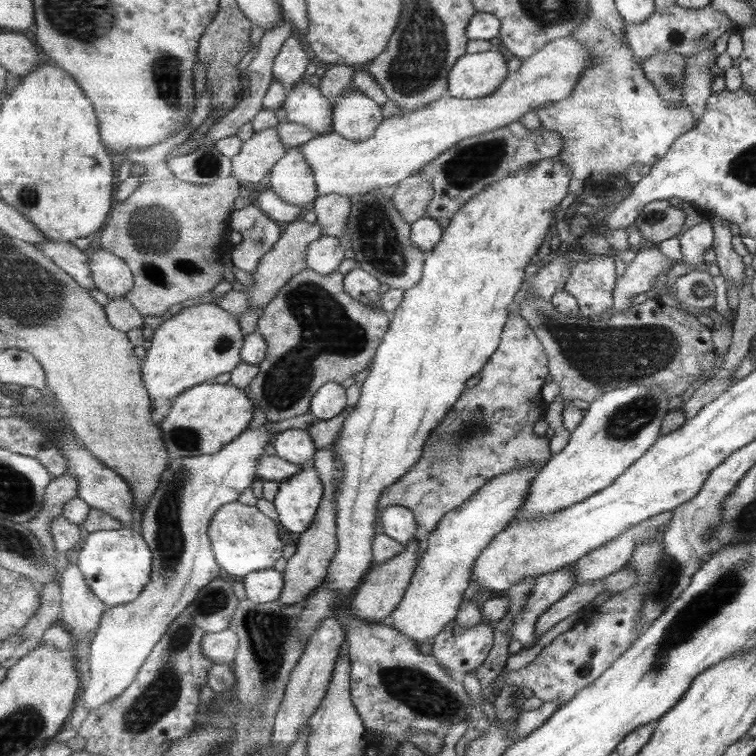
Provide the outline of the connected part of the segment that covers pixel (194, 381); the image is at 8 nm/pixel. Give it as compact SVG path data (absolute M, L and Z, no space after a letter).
M200 303L174 311L155 331L144 362L143 374L151 398L173 402L186 390L214 380L220 374L231 373L245 360L242 349L246 337L241 320L218 303Z

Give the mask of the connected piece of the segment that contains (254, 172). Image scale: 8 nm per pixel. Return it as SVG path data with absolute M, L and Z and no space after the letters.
M278 128L255 132L244 143L243 151L233 158L233 175L243 184L262 184L288 152L289 148L282 142Z

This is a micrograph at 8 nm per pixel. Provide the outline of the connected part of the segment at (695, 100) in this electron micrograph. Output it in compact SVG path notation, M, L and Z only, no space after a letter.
M714 48L687 58L682 98L686 102L686 108L690 108L696 124L700 122L700 116L704 114L707 100L712 95L712 79L715 74L708 67L715 63L715 60Z

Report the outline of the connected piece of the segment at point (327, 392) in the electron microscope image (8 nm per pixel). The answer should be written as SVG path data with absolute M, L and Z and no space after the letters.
M326 383L316 394L311 413L322 420L332 420L345 413L348 407L348 390L342 383Z

